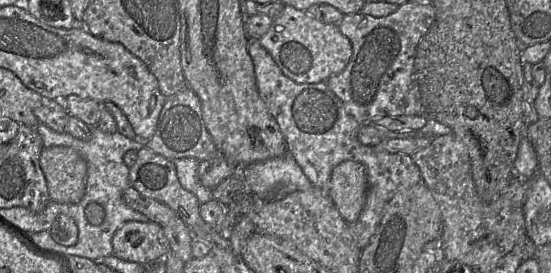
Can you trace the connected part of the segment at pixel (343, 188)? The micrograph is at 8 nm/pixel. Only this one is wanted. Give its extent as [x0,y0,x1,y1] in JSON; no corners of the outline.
[328,160,367,224]

